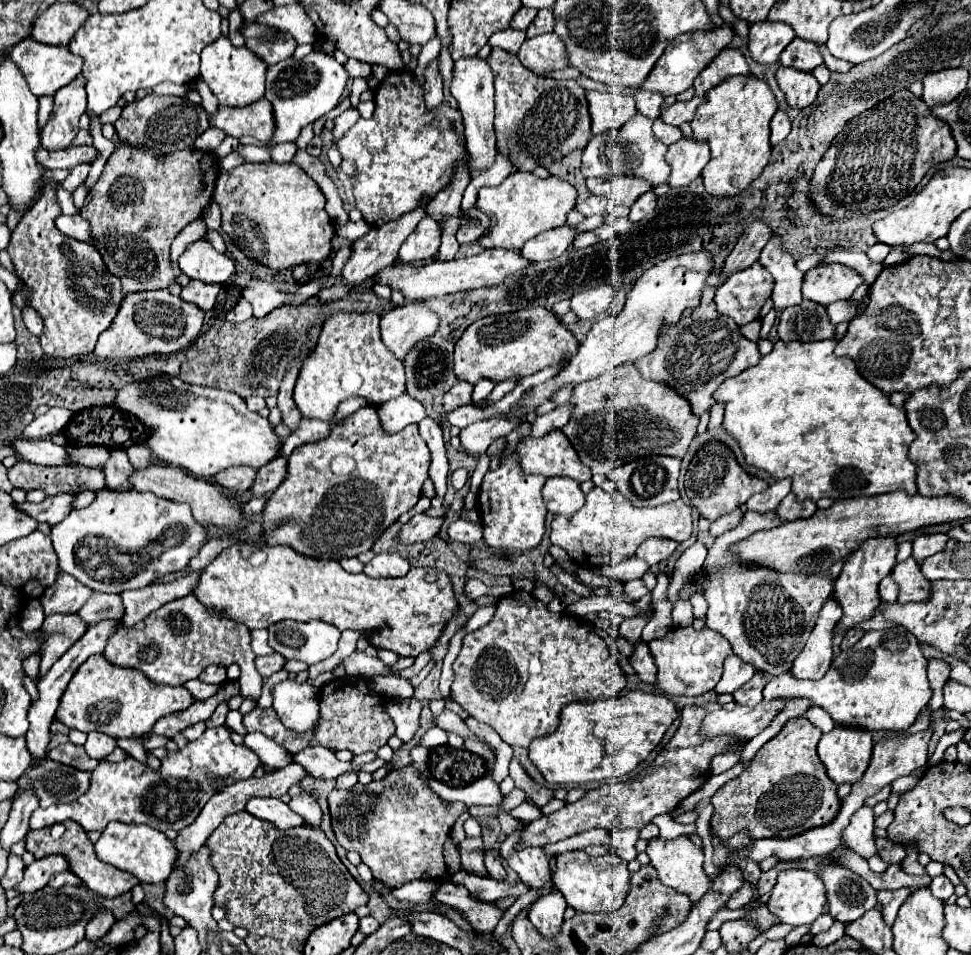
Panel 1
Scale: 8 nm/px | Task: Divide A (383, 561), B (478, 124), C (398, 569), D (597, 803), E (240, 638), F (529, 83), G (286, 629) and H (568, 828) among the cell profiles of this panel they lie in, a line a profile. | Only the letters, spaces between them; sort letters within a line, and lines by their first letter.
A C
B
D H
E
F
G

